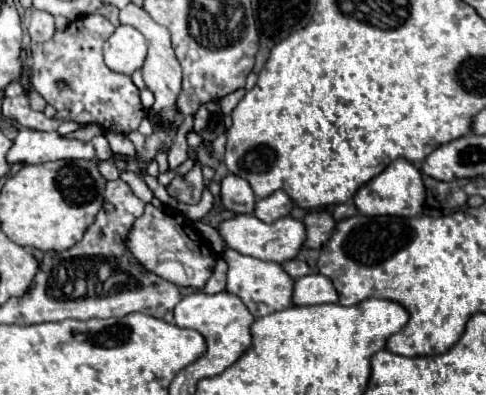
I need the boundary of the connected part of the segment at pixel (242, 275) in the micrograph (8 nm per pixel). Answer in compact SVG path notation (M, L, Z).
M225 248L223 258L229 264L227 292L237 294L255 318L267 316L267 314L283 310L283 308L289 308L293 304L293 284L295 284L295 280L291 280L291 276L287 276L287 272L283 270L281 264L263 262L259 258L253 258L253 256L243 256L243 254L239 254L231 248Z

